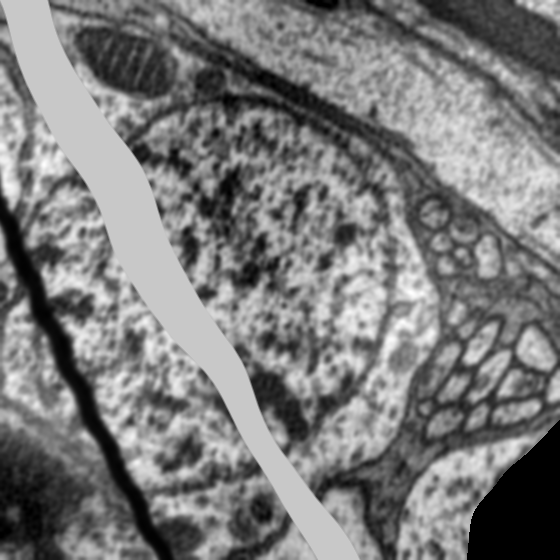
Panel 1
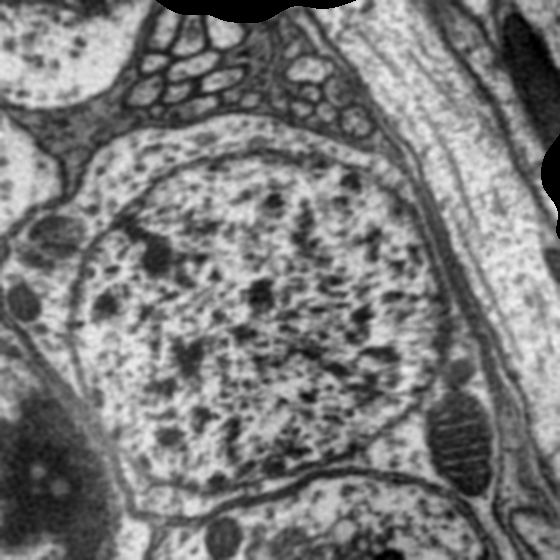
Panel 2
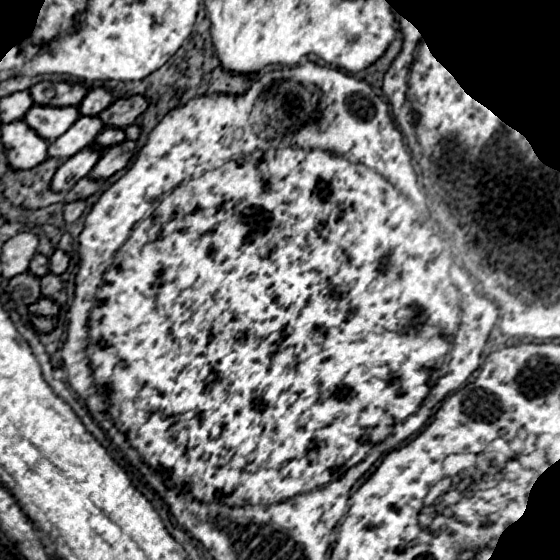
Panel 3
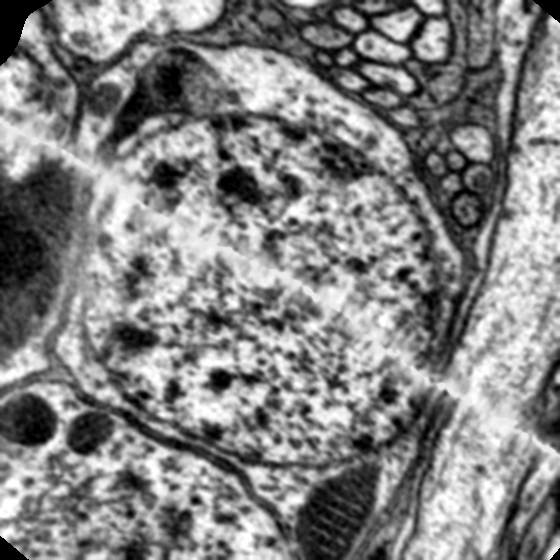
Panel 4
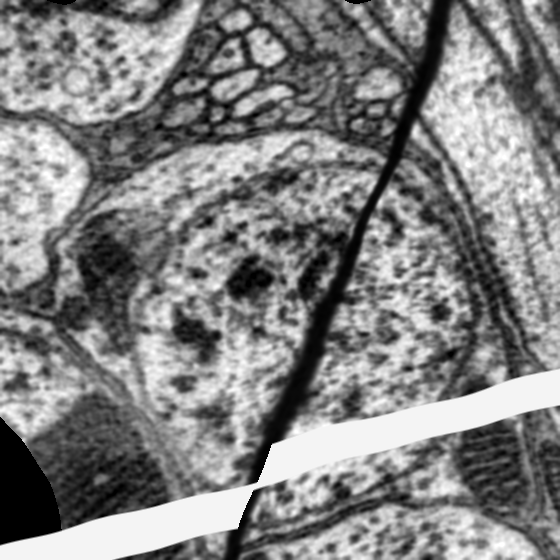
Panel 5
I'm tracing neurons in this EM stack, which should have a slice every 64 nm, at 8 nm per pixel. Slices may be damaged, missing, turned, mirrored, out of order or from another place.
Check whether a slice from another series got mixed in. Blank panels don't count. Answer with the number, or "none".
none

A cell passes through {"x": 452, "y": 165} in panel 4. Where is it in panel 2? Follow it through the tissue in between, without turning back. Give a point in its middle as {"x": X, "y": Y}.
{"x": 314, "y": 93}

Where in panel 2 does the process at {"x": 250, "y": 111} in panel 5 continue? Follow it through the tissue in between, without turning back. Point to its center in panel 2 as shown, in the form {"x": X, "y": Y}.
{"x": 222, "y": 80}

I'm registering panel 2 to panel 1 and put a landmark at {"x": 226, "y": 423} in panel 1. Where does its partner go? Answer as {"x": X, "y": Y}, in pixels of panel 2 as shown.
{"x": 133, "y": 269}

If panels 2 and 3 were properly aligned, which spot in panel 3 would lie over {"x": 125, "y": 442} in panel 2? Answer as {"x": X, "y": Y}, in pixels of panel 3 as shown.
{"x": 441, "y": 267}

